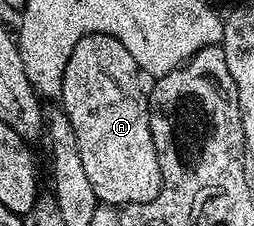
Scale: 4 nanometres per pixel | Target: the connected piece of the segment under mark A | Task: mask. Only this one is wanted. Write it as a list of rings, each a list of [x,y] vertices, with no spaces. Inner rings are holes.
[[[88,33],[78,39],[74,51],[70,51],[70,59],[62,75],[58,101],[74,127],[82,167],[86,167],[97,202],[113,207],[150,203],[161,183],[156,144],[150,131],[148,93],[140,86],[140,80],[142,77],[134,63],[134,55],[130,55],[119,39],[105,33]]]

